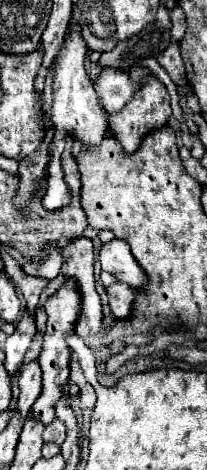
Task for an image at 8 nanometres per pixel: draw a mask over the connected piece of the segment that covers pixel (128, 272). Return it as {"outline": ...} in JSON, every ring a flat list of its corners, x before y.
{"outline":[[114,239,106,245,102,245,102,249,98,253,98,259,100,259,102,269,112,273,118,281,128,283,130,287,146,285,146,275,140,269,140,265,136,263,136,259,132,257,126,241]]}

